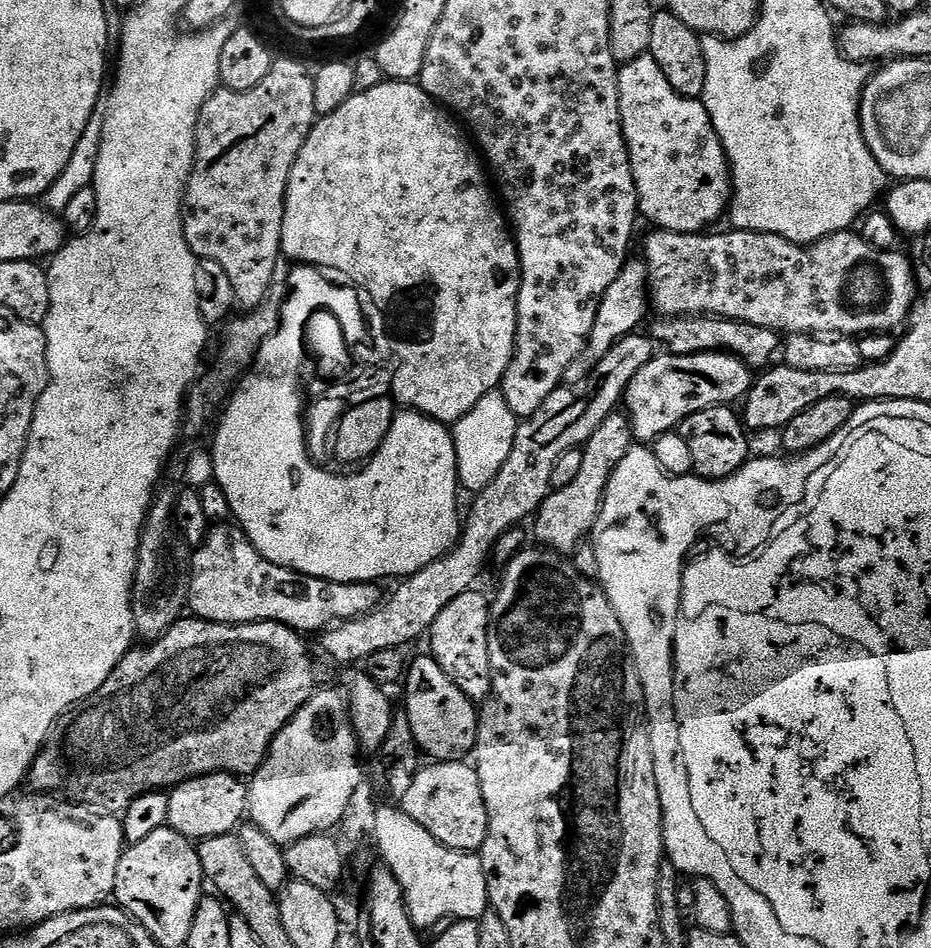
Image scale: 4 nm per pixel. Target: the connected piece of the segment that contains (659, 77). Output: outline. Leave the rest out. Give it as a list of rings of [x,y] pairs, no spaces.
[[[651,54],[634,58],[634,62],[629,64],[619,65],[616,81],[622,130],[640,203],[639,215],[643,219],[645,216],[652,226],[665,232],[681,232],[691,236],[711,229],[711,224],[723,212],[725,215],[729,211],[732,199],[732,173],[703,99],[691,100],[679,96],[670,86],[670,82],[666,82],[666,74],[662,74],[658,62],[654,62]]]

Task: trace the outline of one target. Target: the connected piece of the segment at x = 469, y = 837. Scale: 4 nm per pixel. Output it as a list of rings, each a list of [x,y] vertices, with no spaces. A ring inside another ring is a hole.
[[[453,758],[443,762],[429,763],[429,768],[424,768],[408,784],[404,797],[398,801],[399,807],[422,830],[426,830],[435,840],[442,842],[447,848],[453,848],[459,852],[479,853],[480,847],[486,842],[488,833],[488,815],[486,814],[486,802],[482,798],[482,786],[478,782],[478,774],[471,763],[460,764],[459,759]]]

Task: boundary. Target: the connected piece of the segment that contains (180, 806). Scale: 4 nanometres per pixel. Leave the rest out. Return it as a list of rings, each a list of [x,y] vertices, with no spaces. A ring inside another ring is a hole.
[[[212,772],[208,776],[195,776],[192,780],[183,780],[168,792],[168,823],[179,836],[193,842],[199,842],[215,836],[235,833],[245,819],[248,811],[248,790],[245,781],[231,772]]]

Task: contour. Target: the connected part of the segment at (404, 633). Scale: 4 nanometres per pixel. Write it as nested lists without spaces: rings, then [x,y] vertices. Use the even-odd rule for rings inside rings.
[[[640,335],[622,338],[610,354],[595,361],[596,369],[585,380],[556,388],[538,414],[527,417],[517,427],[514,450],[510,450],[506,466],[498,470],[490,486],[475,493],[473,500],[476,501],[463,517],[460,541],[452,551],[414,575],[401,579],[396,593],[389,600],[387,597],[375,611],[359,616],[357,620],[337,623],[323,633],[324,652],[334,663],[359,665],[378,650],[407,649],[408,644],[414,643],[419,636],[427,637],[431,633],[438,614],[442,614],[454,598],[462,598],[462,594],[477,587],[476,579],[487,566],[492,552],[494,556],[500,539],[513,528],[523,525],[527,516],[528,519],[535,517],[552,491],[550,474],[554,474],[554,462],[558,462],[566,450],[580,448],[587,442],[590,434],[594,434],[594,430],[621,407],[624,392],[634,374],[658,355],[658,345],[651,335]]]

